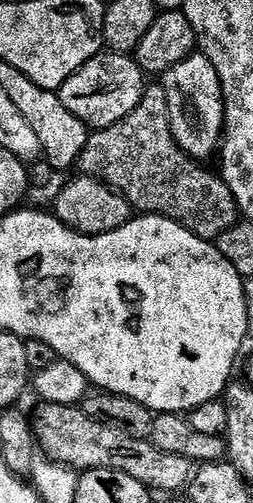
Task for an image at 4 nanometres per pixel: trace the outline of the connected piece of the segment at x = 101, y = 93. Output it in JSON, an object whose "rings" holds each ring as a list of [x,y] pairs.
{"rings":[[[102,51],[83,63],[83,67],[67,79],[65,86],[59,90],[60,108],[94,130],[106,129],[131,115],[133,107],[141,102],[142,90],[137,89],[137,77],[141,76],[141,68],[132,56]]]}

